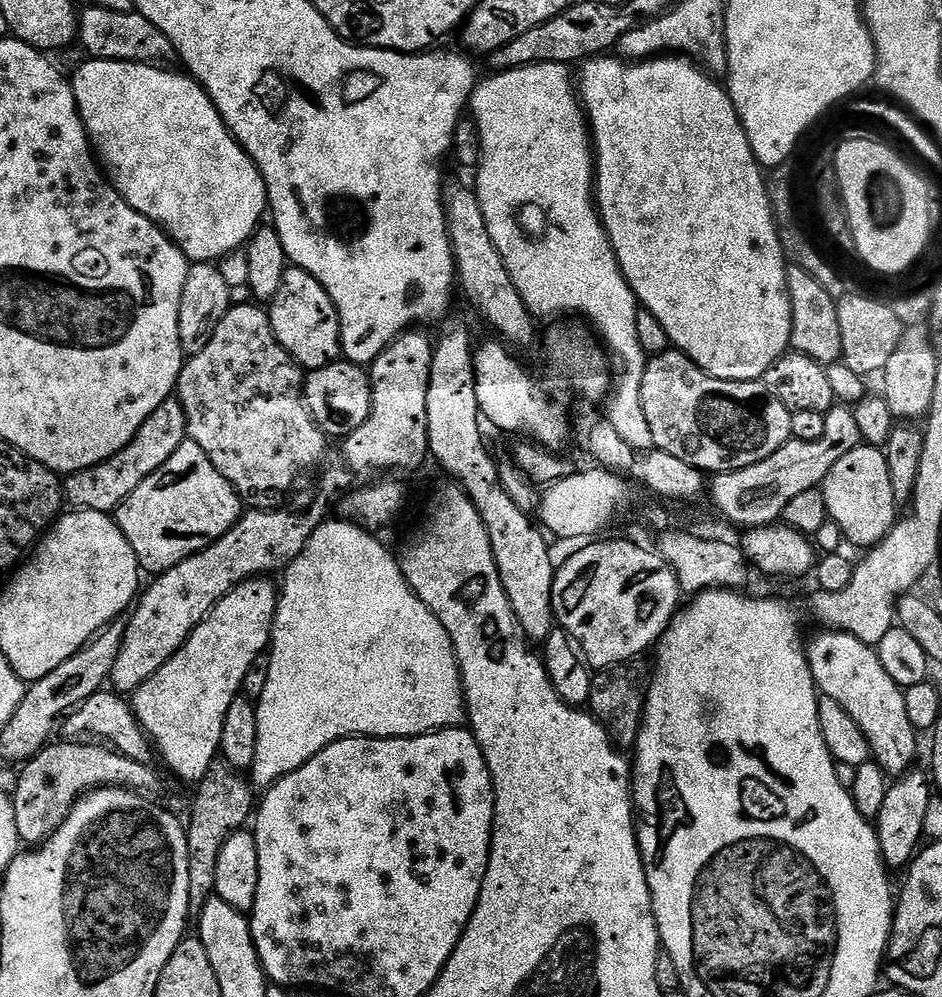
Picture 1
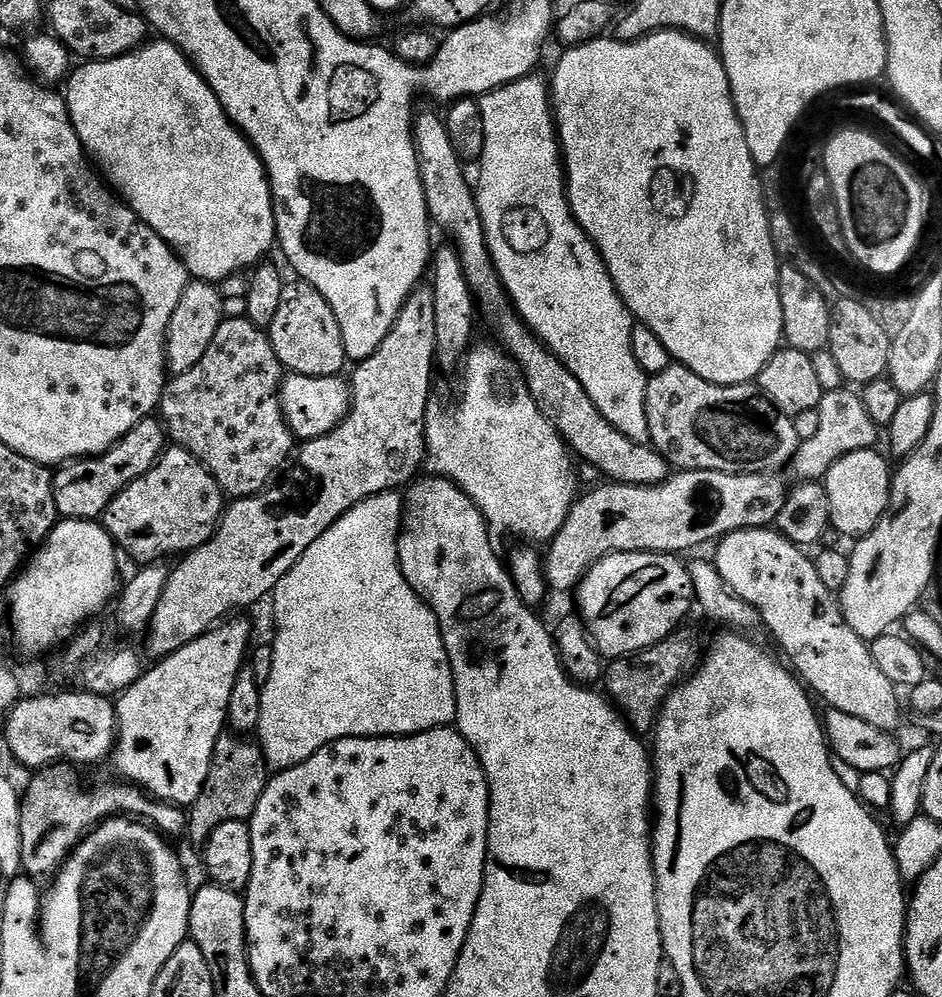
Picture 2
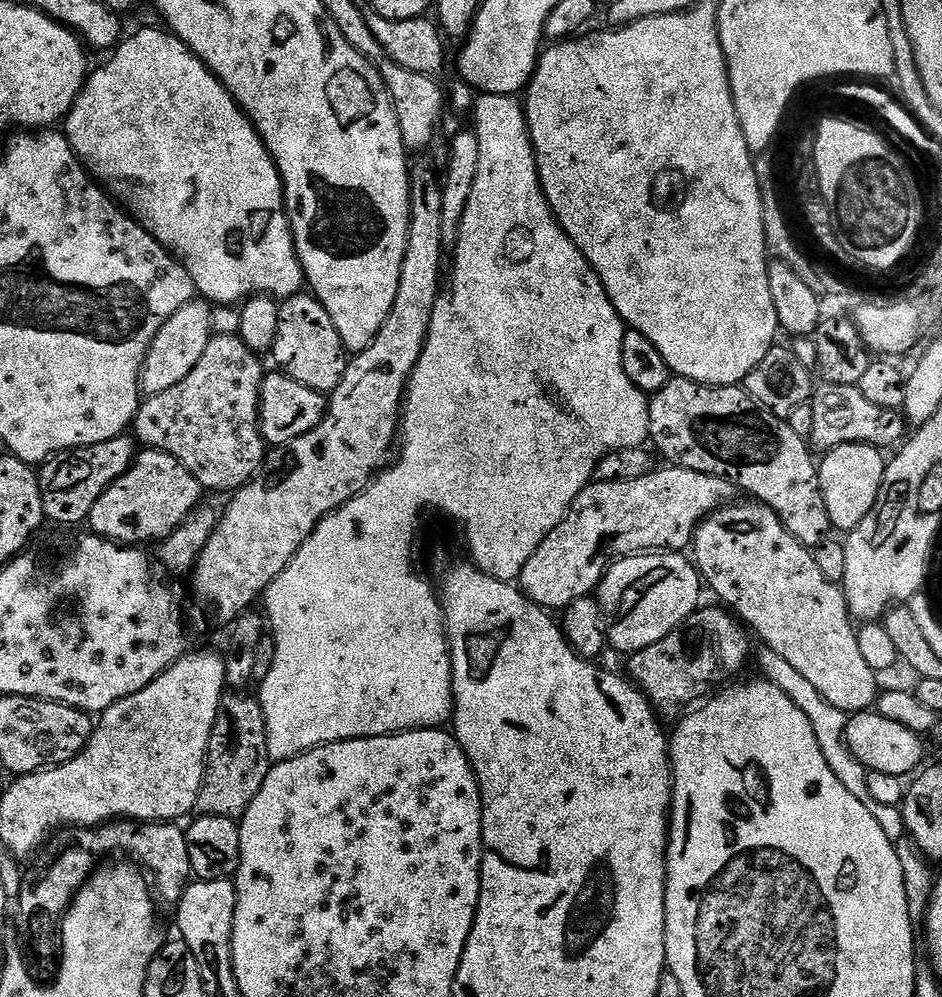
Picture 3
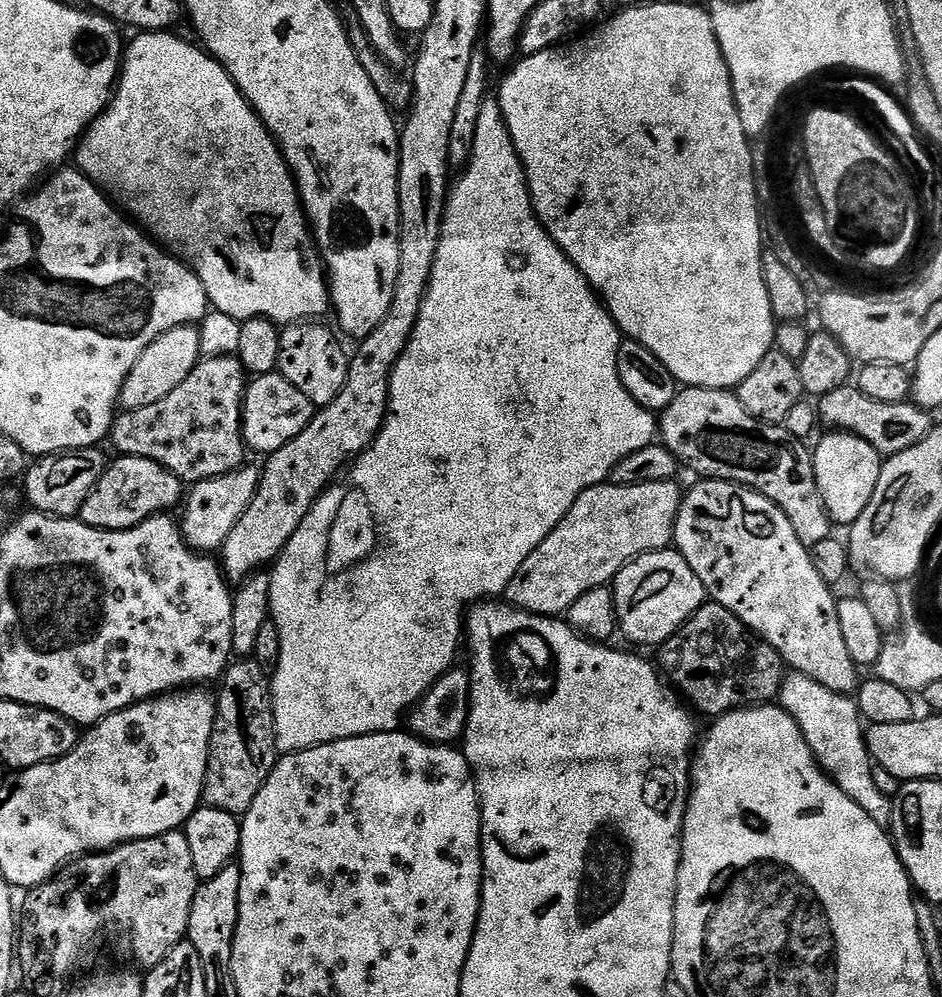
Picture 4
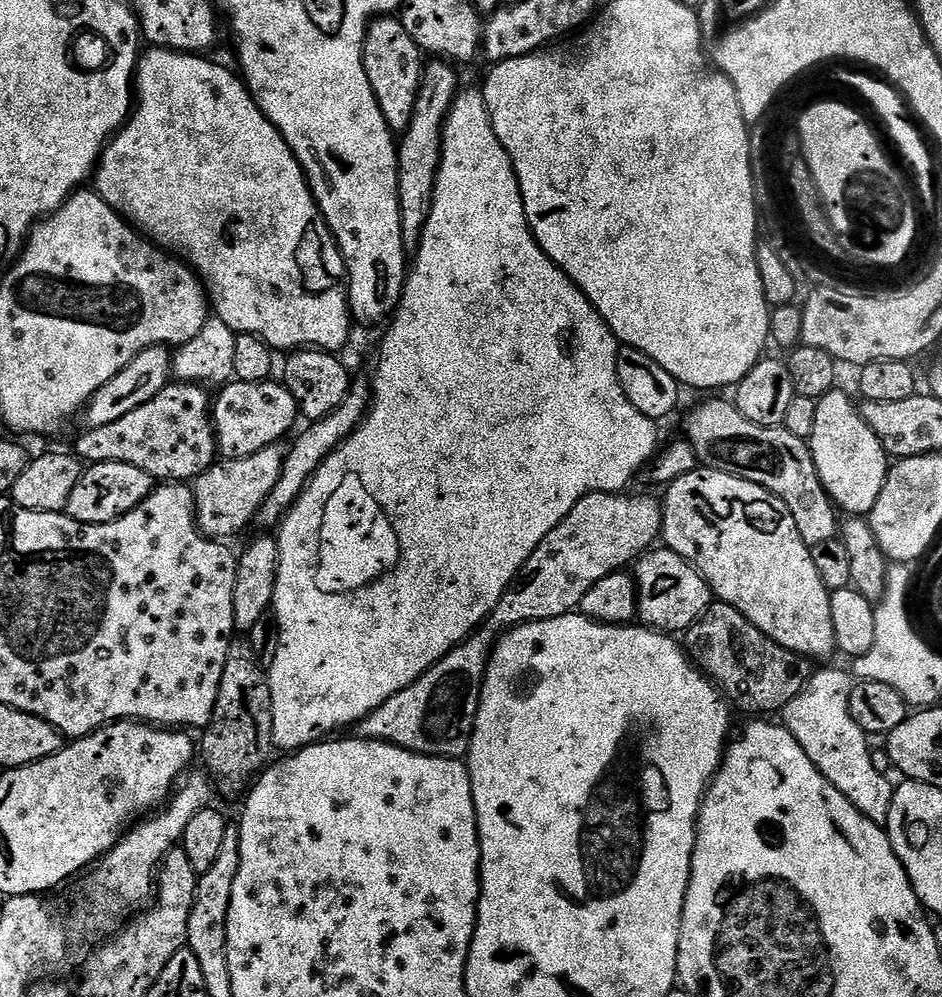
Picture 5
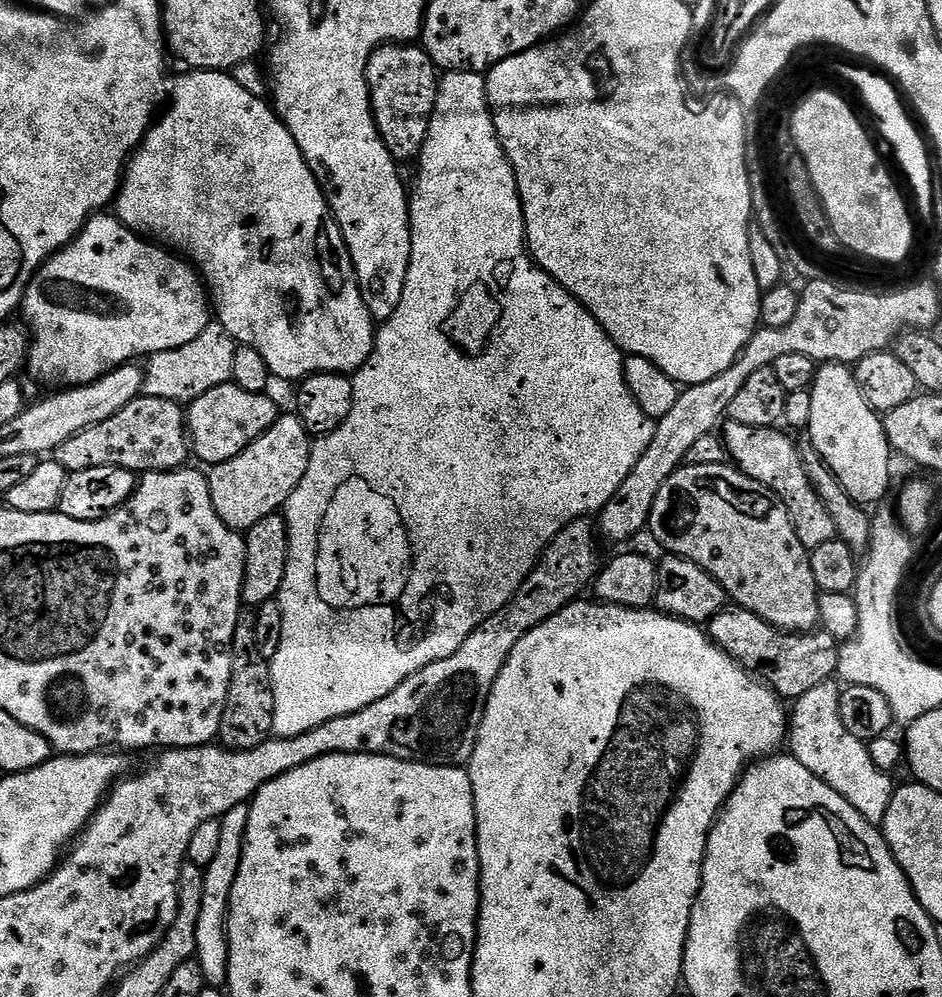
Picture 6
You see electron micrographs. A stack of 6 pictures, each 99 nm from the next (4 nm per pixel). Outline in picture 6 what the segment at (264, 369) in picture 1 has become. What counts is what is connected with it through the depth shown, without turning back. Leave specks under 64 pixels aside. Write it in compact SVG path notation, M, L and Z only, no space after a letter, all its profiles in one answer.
M145 394L135 396L130 406L122 406L114 418L106 418L106 422L98 422L78 434L74 438L66 438L62 446L54 453L55 460L70 472L78 470L95 470L98 466L118 466L137 474L145 472L169 472L171 468L182 468L190 460L190 441L186 412L179 403L168 401L166 398L150 397Z

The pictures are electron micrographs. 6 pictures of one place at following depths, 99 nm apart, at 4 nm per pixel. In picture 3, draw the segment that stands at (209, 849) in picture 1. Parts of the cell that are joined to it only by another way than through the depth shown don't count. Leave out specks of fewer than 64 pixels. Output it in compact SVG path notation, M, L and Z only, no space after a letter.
M232 690L224 695L220 703L220 713L214 722L214 730L208 743L208 758L204 761L204 781L198 794L195 811L202 816L225 816L239 821L246 814L250 802L258 798L258 790L262 790L262 782L266 782L266 774L270 767L268 759L268 731L266 718L255 695L247 696L244 690Z

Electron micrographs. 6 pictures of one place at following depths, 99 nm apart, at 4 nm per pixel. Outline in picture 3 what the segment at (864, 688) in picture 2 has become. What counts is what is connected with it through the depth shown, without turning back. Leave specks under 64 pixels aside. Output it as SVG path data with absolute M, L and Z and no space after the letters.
M733 502L723 508L717 508L709 516L704 517L700 521L700 525L696 528L696 534L692 537L690 552L694 557L696 571L700 573L703 583L707 587L708 584L712 587L712 592L721 600L717 600L721 605L731 609L757 637L760 635L764 639L761 641L763 641L767 648L775 650L778 654L782 654L782 658L786 658L786 662L790 662L790 666L794 666L794 670L800 671L812 683L814 690L818 690L818 694L822 694L822 698L826 698L829 709L834 710L834 708L837 708L838 711L844 712L843 714L869 711L875 705L878 695L878 687L876 688L878 674L866 663L866 658L862 658L862 650L858 650L857 629L855 627L852 628L854 620L849 613L848 602L844 599L843 591L826 578L822 578L822 570L818 570L818 562L815 555L792 537L789 525L785 521L779 520L764 504L759 502L748 502L752 504L740 503Z

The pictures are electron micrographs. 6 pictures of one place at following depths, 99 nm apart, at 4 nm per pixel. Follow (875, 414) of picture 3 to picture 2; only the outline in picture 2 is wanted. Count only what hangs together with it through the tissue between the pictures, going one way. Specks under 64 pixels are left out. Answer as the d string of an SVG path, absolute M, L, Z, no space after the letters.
M842 386L833 392L826 392L820 405L816 407L818 414L818 430L810 438L801 440L792 456L790 471L800 480L823 481L824 475L846 454L854 454L858 450L875 449L878 425L866 414L866 406L862 406L859 395L855 391Z

